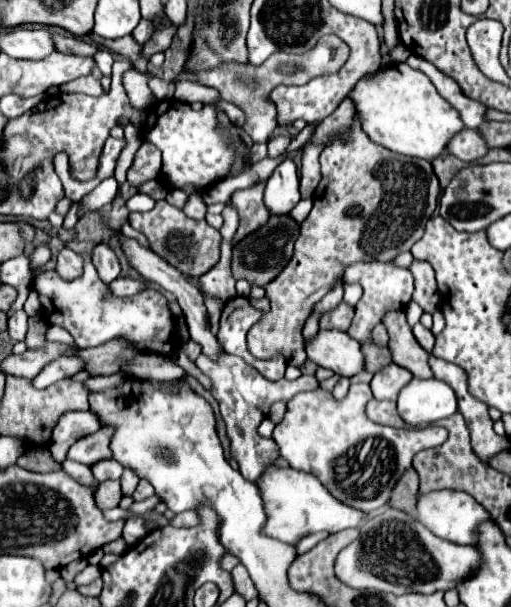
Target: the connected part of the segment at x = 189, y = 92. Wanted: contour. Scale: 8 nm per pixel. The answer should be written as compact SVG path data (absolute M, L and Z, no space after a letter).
M177 82L175 98L181 102L203 102L213 104L219 98L219 92L215 88L205 88L203 84L193 82Z

